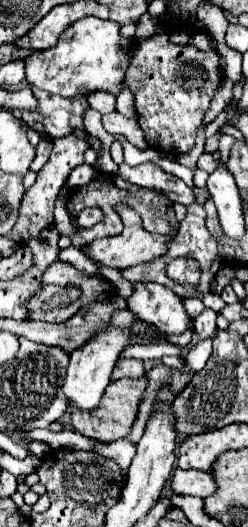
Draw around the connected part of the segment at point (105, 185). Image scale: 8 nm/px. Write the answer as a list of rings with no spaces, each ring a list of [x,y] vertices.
[[[99,175],[95,177],[89,185],[85,187],[77,187],[73,189],[75,195],[71,195],[71,203],[67,203],[67,211],[69,215],[75,219],[75,215],[85,209],[85,207],[101,207],[103,213],[105,213],[105,219],[103,223],[91,227],[91,229],[79,229],[79,235],[77,237],[71,237],[71,243],[75,247],[81,247],[81,243],[91,243],[93,239],[101,239],[101,237],[109,237],[109,235],[119,235],[123,231],[123,221],[117,213],[117,205],[127,205],[131,207],[133,211],[137,211],[143,219],[143,227],[147,231],[155,231],[155,233],[177,233],[177,219],[175,219],[175,213],[172,209],[173,202],[167,199],[167,195],[155,191],[155,189],[143,189],[143,187],[135,187],[135,185],[129,185],[129,183],[123,183],[123,181],[117,181],[117,177],[113,179],[113,175]]]

